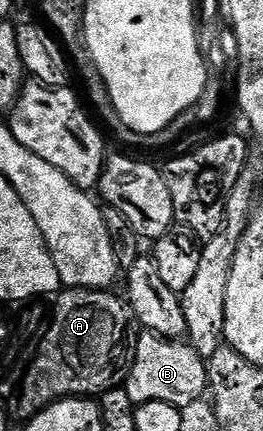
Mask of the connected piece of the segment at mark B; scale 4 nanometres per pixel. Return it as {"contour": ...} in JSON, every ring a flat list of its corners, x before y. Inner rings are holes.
{"contour":[[143,331,135,340,135,360,126,372,125,390,129,393,129,401,141,404,145,401,169,401,169,405,182,409,193,401,204,398,209,391,207,365,197,349,187,341,172,341,155,335,152,331]]}

